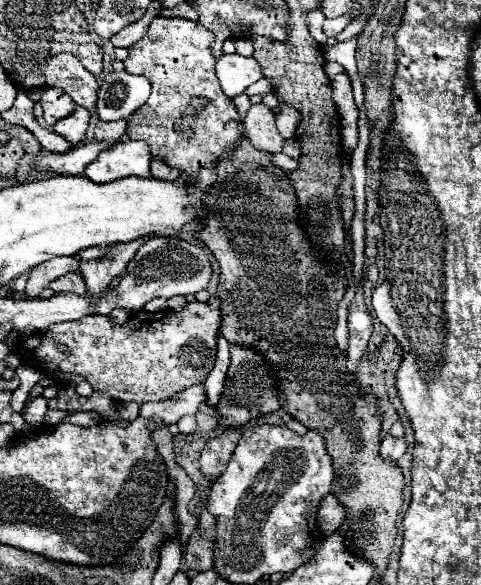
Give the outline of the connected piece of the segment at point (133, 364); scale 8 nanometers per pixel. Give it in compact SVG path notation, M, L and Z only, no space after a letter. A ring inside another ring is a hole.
M192 300L186 304L182 312L172 312L172 310L164 310L158 314L140 312L134 318L130 318L124 326L116 326L108 316L98 316L98 314L82 318L78 322L58 324L52 326L48 332L24 336L16 348L16 354L24 364L36 368L40 366L44 372L48 370L50 376L56 378L60 386L70 384L72 374L82 374L94 386L94 390L108 392L112 400L144 404L144 402L158 402L170 398L188 386L202 384L216 360L216 338L220 336L220 328L222 328L222 310ZM60 344L68 346L68 352L60 352L58 350Z

